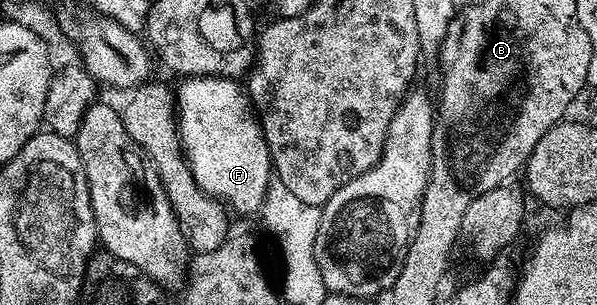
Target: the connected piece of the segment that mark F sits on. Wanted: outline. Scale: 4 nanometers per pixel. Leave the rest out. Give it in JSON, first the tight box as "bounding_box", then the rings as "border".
{"bounding_box":[177,76,273,216],"border":[[[189,76],[182,83],[177,91],[179,143],[191,165],[193,178],[207,195],[218,198],[232,213],[255,216],[273,183],[273,165],[267,139],[263,137],[263,129],[244,85],[226,76]]]}

